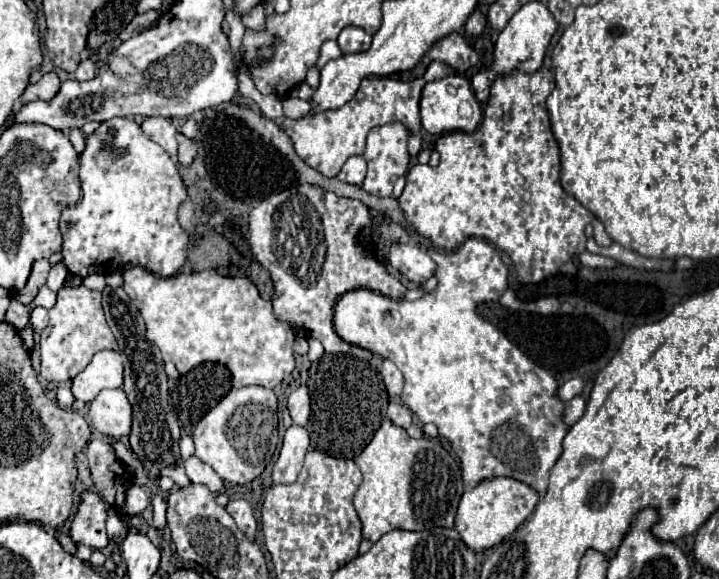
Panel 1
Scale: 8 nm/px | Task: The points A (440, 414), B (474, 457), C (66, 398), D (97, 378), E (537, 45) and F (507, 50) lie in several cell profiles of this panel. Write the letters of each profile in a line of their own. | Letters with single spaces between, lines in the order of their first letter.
A B
C
D
E F

